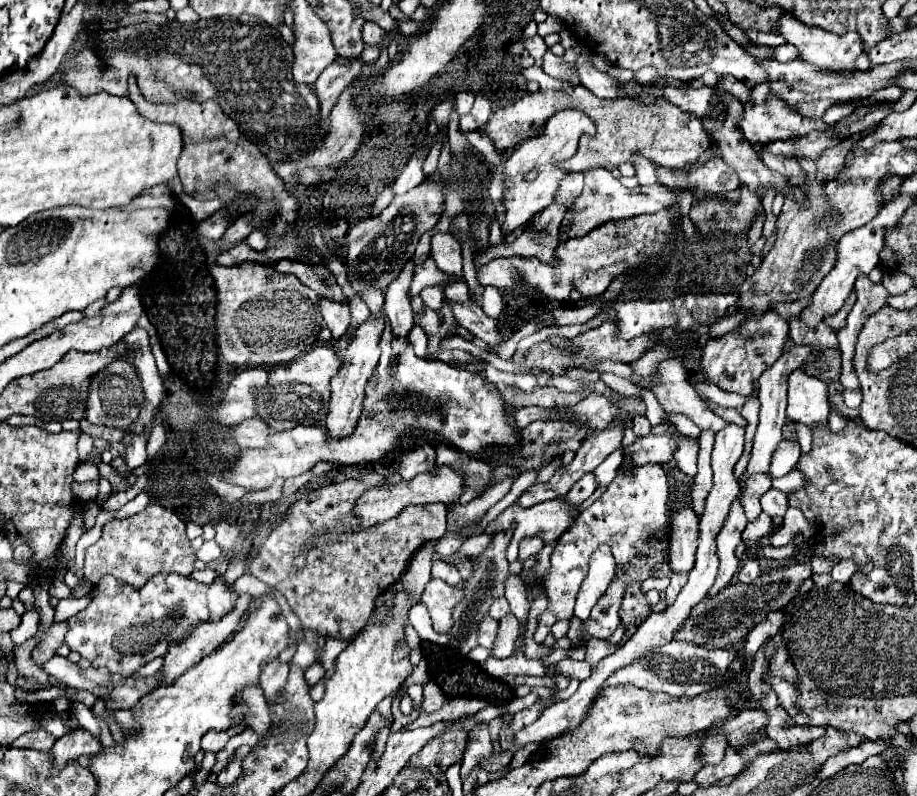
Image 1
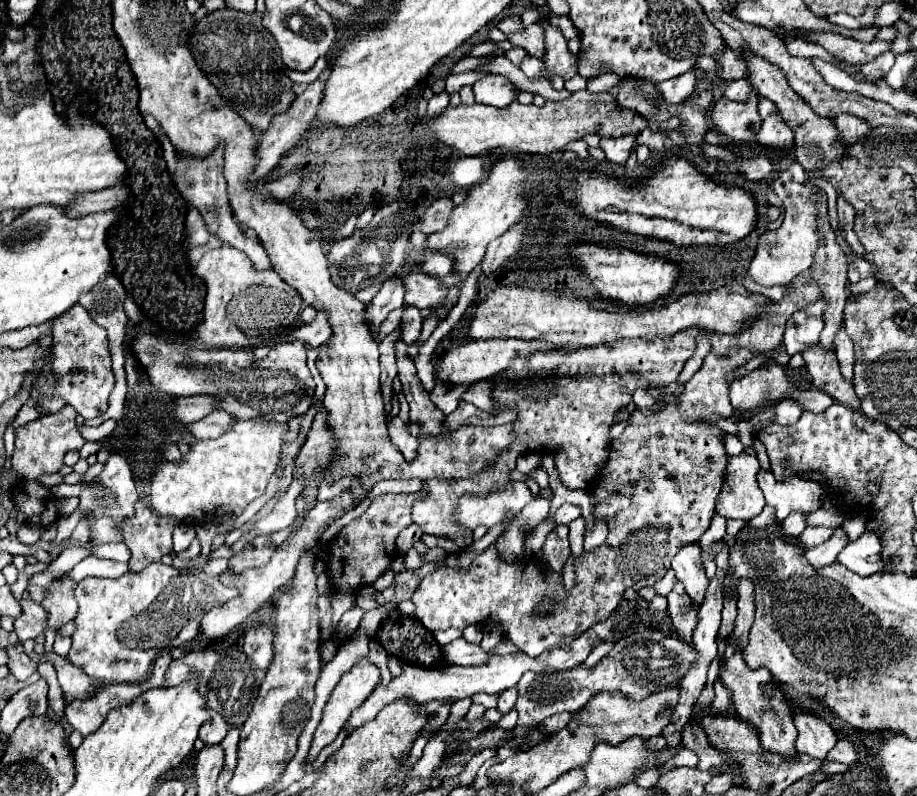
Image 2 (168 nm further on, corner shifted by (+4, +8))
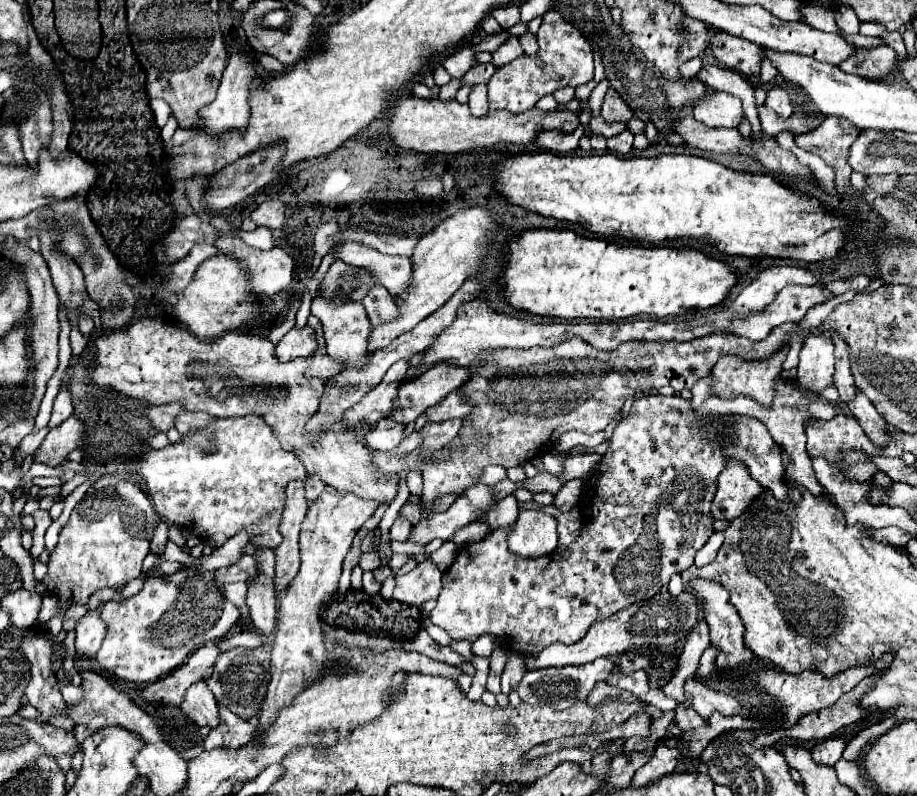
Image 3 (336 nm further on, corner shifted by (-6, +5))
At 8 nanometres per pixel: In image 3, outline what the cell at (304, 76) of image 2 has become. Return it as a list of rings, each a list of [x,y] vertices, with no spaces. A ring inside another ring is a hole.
[[[262,55],[258,59],[258,64],[268,71],[283,72],[286,66],[270,55]]]

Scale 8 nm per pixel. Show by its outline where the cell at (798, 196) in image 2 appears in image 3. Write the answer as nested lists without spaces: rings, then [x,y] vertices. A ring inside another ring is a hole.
[[[772,265],[758,273],[758,277],[742,289],[742,293],[730,303],[730,307],[740,313],[746,311],[762,311],[774,295],[788,285],[816,285],[818,279],[810,269],[804,267],[788,267],[788,265]]]

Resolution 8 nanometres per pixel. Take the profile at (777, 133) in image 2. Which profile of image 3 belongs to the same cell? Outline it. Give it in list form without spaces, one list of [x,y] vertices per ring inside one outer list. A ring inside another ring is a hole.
[[[774,87],[774,89],[768,91],[766,105],[772,107],[782,119],[788,119],[794,113],[794,107],[792,107],[792,101],[790,101],[788,93],[784,89],[780,89],[780,87]]]

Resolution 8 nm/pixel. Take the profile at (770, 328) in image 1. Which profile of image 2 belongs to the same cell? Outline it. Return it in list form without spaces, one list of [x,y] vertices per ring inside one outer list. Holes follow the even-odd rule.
[[[732,350],[728,358],[708,354],[704,366],[686,382],[678,402],[660,402],[660,410],[650,416],[642,414],[638,408],[632,412],[620,438],[610,442],[610,454],[606,464],[600,468],[598,478],[594,478],[594,482],[588,486],[594,504],[604,502],[608,494],[624,494],[632,498],[632,504],[612,516],[612,522],[608,522],[610,532],[602,546],[594,548],[592,552],[582,552],[574,560],[576,584],[572,590],[564,588],[562,572],[550,570],[540,558],[526,556],[526,560],[506,562],[500,558],[496,546],[490,544],[484,552],[474,556],[468,570],[444,566],[424,576],[420,588],[412,596],[412,602],[416,604],[416,618],[428,630],[464,630],[470,624],[496,624],[506,640],[510,640],[518,650],[534,658],[540,656],[544,650],[556,646],[558,642],[570,644],[590,626],[606,620],[616,610],[620,598],[624,598],[624,592],[636,582],[640,586],[654,586],[670,570],[670,560],[680,550],[680,546],[698,542],[704,530],[708,530],[708,522],[712,522],[716,498],[720,494],[726,474],[728,452],[724,448],[724,430],[702,430],[702,424],[712,414],[720,414],[722,418],[730,418],[734,414],[734,408],[728,402],[730,384],[726,378],[752,356],[754,354],[750,350]]]

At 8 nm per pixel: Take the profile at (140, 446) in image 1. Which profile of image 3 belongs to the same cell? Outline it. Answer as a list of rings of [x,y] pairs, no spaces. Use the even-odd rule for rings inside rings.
[[[104,475],[100,477],[90,491],[82,497],[82,501],[74,507],[68,525],[60,531],[60,539],[56,549],[50,553],[48,561],[48,577],[44,577],[44,585],[48,593],[56,595],[64,605],[86,605],[90,597],[104,587],[124,587],[132,579],[142,573],[142,561],[150,553],[150,537],[154,535],[154,525],[160,517],[154,513],[154,505],[150,497],[132,481],[128,475]]]

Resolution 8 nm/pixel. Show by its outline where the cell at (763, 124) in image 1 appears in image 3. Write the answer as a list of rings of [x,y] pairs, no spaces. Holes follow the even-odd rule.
[[[712,93],[706,101],[694,105],[694,117],[708,127],[736,129],[744,121],[742,101],[728,93]]]

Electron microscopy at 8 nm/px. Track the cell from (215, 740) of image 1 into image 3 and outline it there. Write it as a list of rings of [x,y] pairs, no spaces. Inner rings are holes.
[[[198,681],[198,683],[190,685],[180,709],[184,713],[190,713],[190,717],[194,717],[194,721],[200,727],[216,729],[220,725],[218,703],[216,703],[214,695],[210,693],[210,689],[206,689],[204,681]]]

